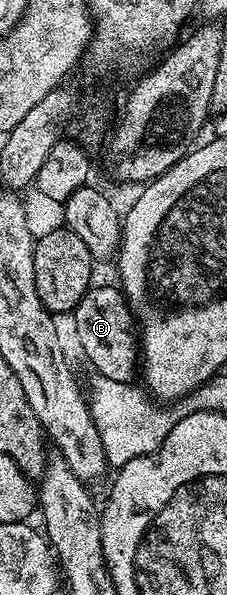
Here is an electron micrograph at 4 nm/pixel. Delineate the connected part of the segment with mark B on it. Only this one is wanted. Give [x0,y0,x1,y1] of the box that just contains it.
[71,286,139,383]

